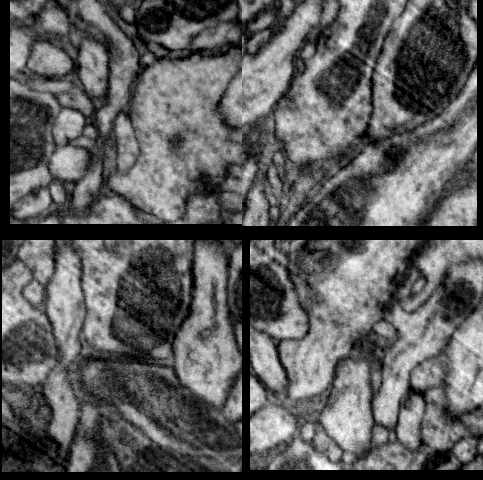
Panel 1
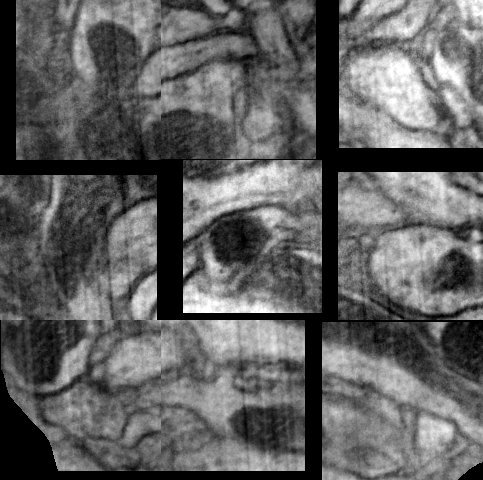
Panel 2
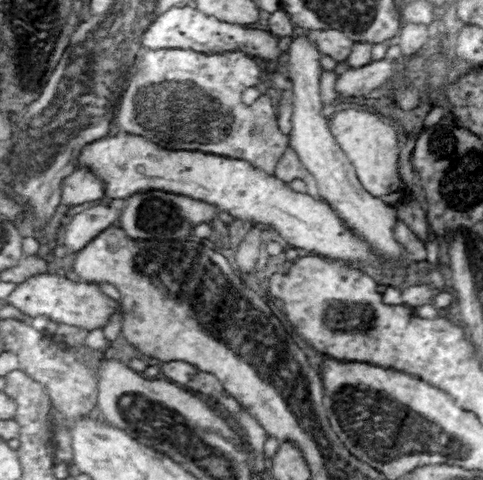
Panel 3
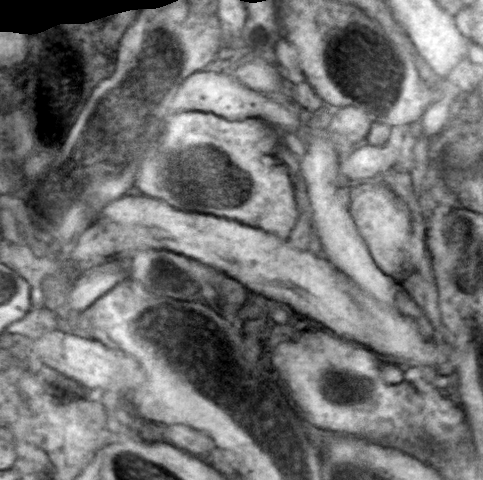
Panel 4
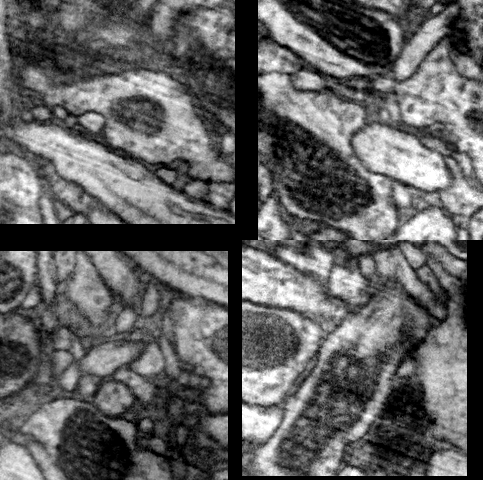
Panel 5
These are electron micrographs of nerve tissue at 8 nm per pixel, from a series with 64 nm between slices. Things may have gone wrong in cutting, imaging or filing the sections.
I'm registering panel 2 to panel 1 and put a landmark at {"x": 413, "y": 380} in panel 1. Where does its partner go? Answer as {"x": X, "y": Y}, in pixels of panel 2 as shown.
{"x": 172, "y": 409}

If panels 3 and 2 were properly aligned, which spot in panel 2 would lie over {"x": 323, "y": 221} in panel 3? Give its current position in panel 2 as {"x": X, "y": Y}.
{"x": 380, "y": 196}

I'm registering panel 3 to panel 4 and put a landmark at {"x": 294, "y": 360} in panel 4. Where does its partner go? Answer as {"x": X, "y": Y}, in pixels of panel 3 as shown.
{"x": 290, "y": 290}

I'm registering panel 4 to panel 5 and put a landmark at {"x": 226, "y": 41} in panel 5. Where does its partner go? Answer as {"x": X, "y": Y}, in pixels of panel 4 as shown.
{"x": 256, "y": 461}

